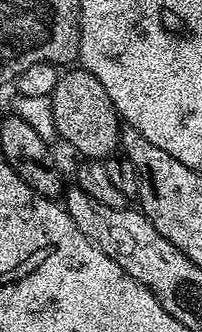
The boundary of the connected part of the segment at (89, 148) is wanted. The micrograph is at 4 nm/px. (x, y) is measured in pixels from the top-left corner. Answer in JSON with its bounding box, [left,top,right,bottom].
[52,67,123,159]

